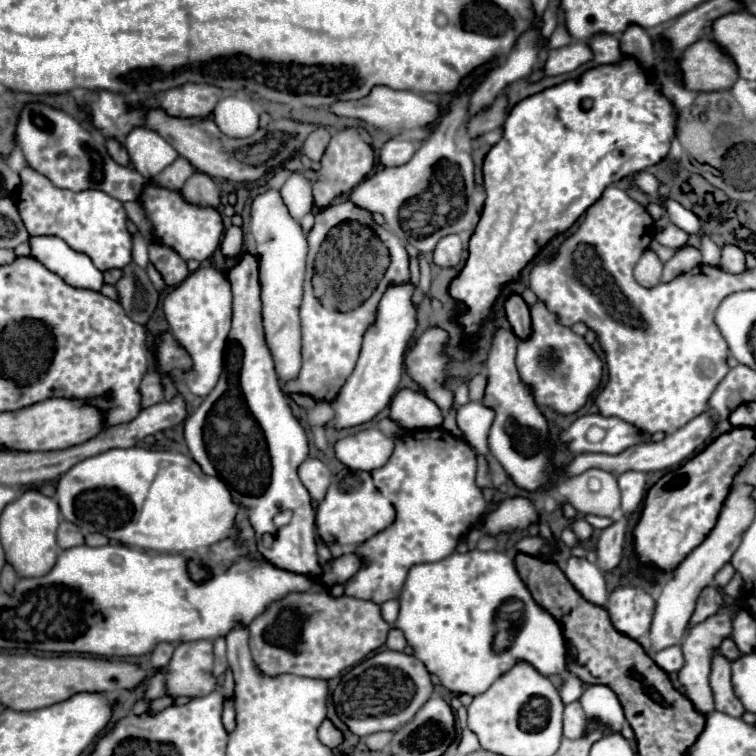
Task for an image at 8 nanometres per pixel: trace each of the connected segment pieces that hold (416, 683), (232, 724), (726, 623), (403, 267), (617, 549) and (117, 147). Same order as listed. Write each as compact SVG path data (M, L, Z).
M382 650L346 672L336 686L332 700L338 718L348 726L348 730L358 738L364 738L382 730L396 730L404 726L414 718L418 708L430 698L430 694L432 680L420 660L406 656L404 652Z
M234 698L224 700L224 712L222 712L222 722L228 732L236 728L236 710L234 710Z
M722 606L714 616L706 618L704 622L696 624L688 636L682 642L682 652L684 652L684 666L678 672L678 680L680 684L686 688L686 696L690 698L690 702L694 704L694 708L708 716L714 712L714 696L712 696L712 688L710 688L710 670L712 670L712 658L714 652L718 650L718 646L724 638L732 636L732 612Z
M398 240L398 246L386 246L390 250L390 266L384 276L396 276L396 284L410 280L408 270L408 254L404 250L404 244Z
M624 514L622 518L614 520L608 528L602 530L598 544L596 544L600 570L612 570L618 566L620 556L622 556L624 536L626 536L626 522L628 522L628 516Z
M106 140L106 148L108 148L108 154L118 164L122 164L122 166L128 166L130 164L130 156L128 156L128 152L126 152L126 148L124 148L122 142L118 142L118 140Z

